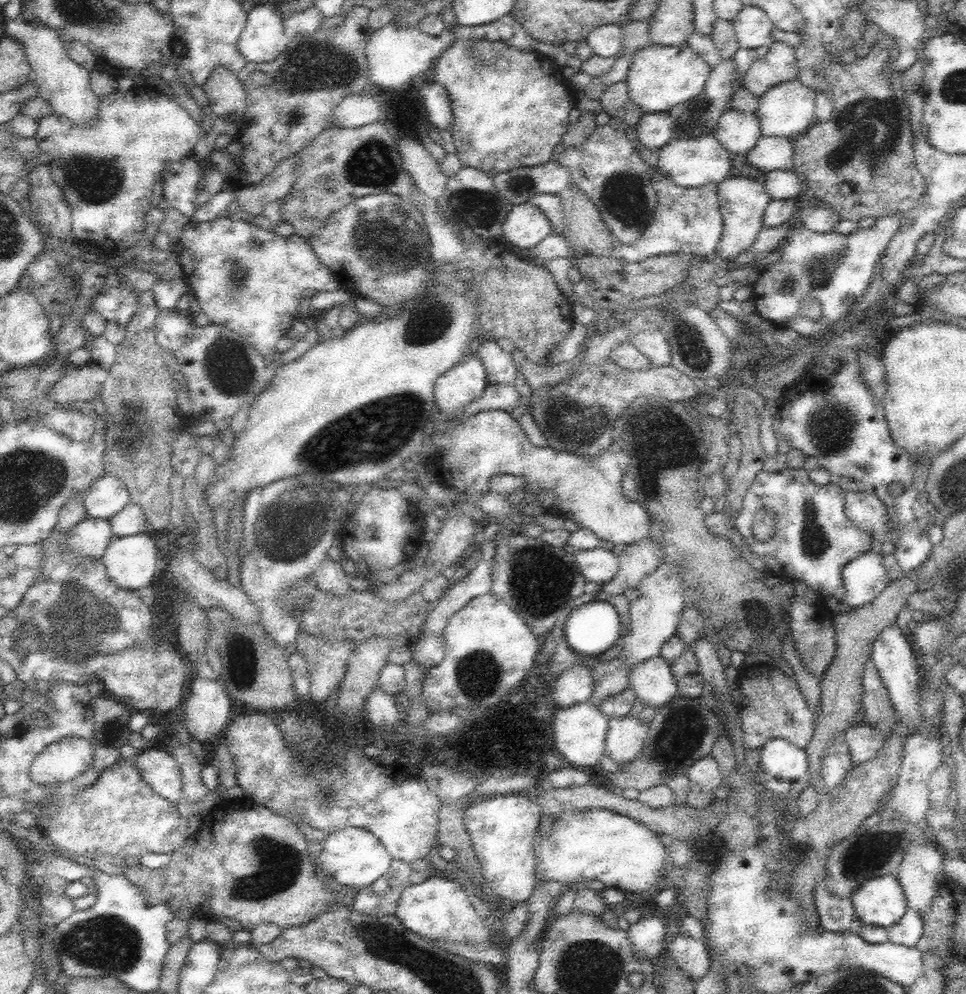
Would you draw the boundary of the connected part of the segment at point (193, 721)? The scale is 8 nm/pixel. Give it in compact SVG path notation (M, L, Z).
M193 676L190 695L184 699L183 707L186 715L183 726L188 730L191 739L200 740L200 742L210 740L214 736L220 738L220 734L224 733L233 717L231 697L227 693L225 685L221 681L206 680L199 676Z

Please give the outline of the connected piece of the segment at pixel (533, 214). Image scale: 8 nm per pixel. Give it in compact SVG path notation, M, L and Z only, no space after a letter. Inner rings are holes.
M531 202L511 207L504 224L503 237L518 248L534 248L541 240L552 233L550 221Z

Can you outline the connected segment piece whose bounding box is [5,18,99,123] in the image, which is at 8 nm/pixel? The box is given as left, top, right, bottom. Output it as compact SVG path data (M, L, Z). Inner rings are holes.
M24 18L10 19L5 24L5 36L22 42L26 60L31 68L30 80L38 86L38 96L51 105L52 113L64 116L74 123L83 123L96 116L99 96L91 90L90 71L76 64L68 55L66 42L60 39L60 31L40 22L28 22Z

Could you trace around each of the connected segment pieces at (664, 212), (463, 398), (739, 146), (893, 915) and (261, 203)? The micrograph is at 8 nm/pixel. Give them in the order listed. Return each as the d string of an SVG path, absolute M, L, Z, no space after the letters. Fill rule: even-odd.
M654 169L651 179L657 194L657 205L651 221L635 241L628 244L614 242L610 255L622 262L642 262L646 258L664 253L685 252L701 257L714 254L723 231L718 183L706 183L699 188L684 188L674 184L669 176L657 169Z
M472 350L462 362L436 379L433 396L438 408L450 414L464 409L484 392L487 385L488 377L484 364Z
M730 108L718 118L713 136L732 157L736 154L745 155L761 137L760 123L754 112Z
M895 874L866 881L851 897L855 916L864 924L887 928L899 924L909 910L908 902Z
M295 154L282 160L258 184L245 185L243 188L234 189L233 200L247 212L251 218L262 213L266 204L280 202L292 188L295 174L294 167L297 161Z

